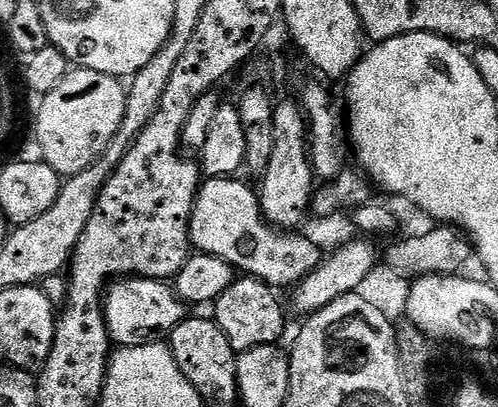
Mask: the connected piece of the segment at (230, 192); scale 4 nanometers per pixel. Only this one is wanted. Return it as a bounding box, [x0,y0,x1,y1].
[190,176,320,287]

